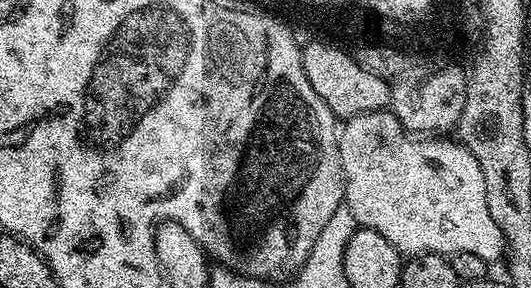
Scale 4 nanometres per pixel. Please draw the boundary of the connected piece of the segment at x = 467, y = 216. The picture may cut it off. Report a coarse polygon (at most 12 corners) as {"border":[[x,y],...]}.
{"border":[[391,109],[339,127],[344,201],[401,255],[506,254],[478,160]]}

